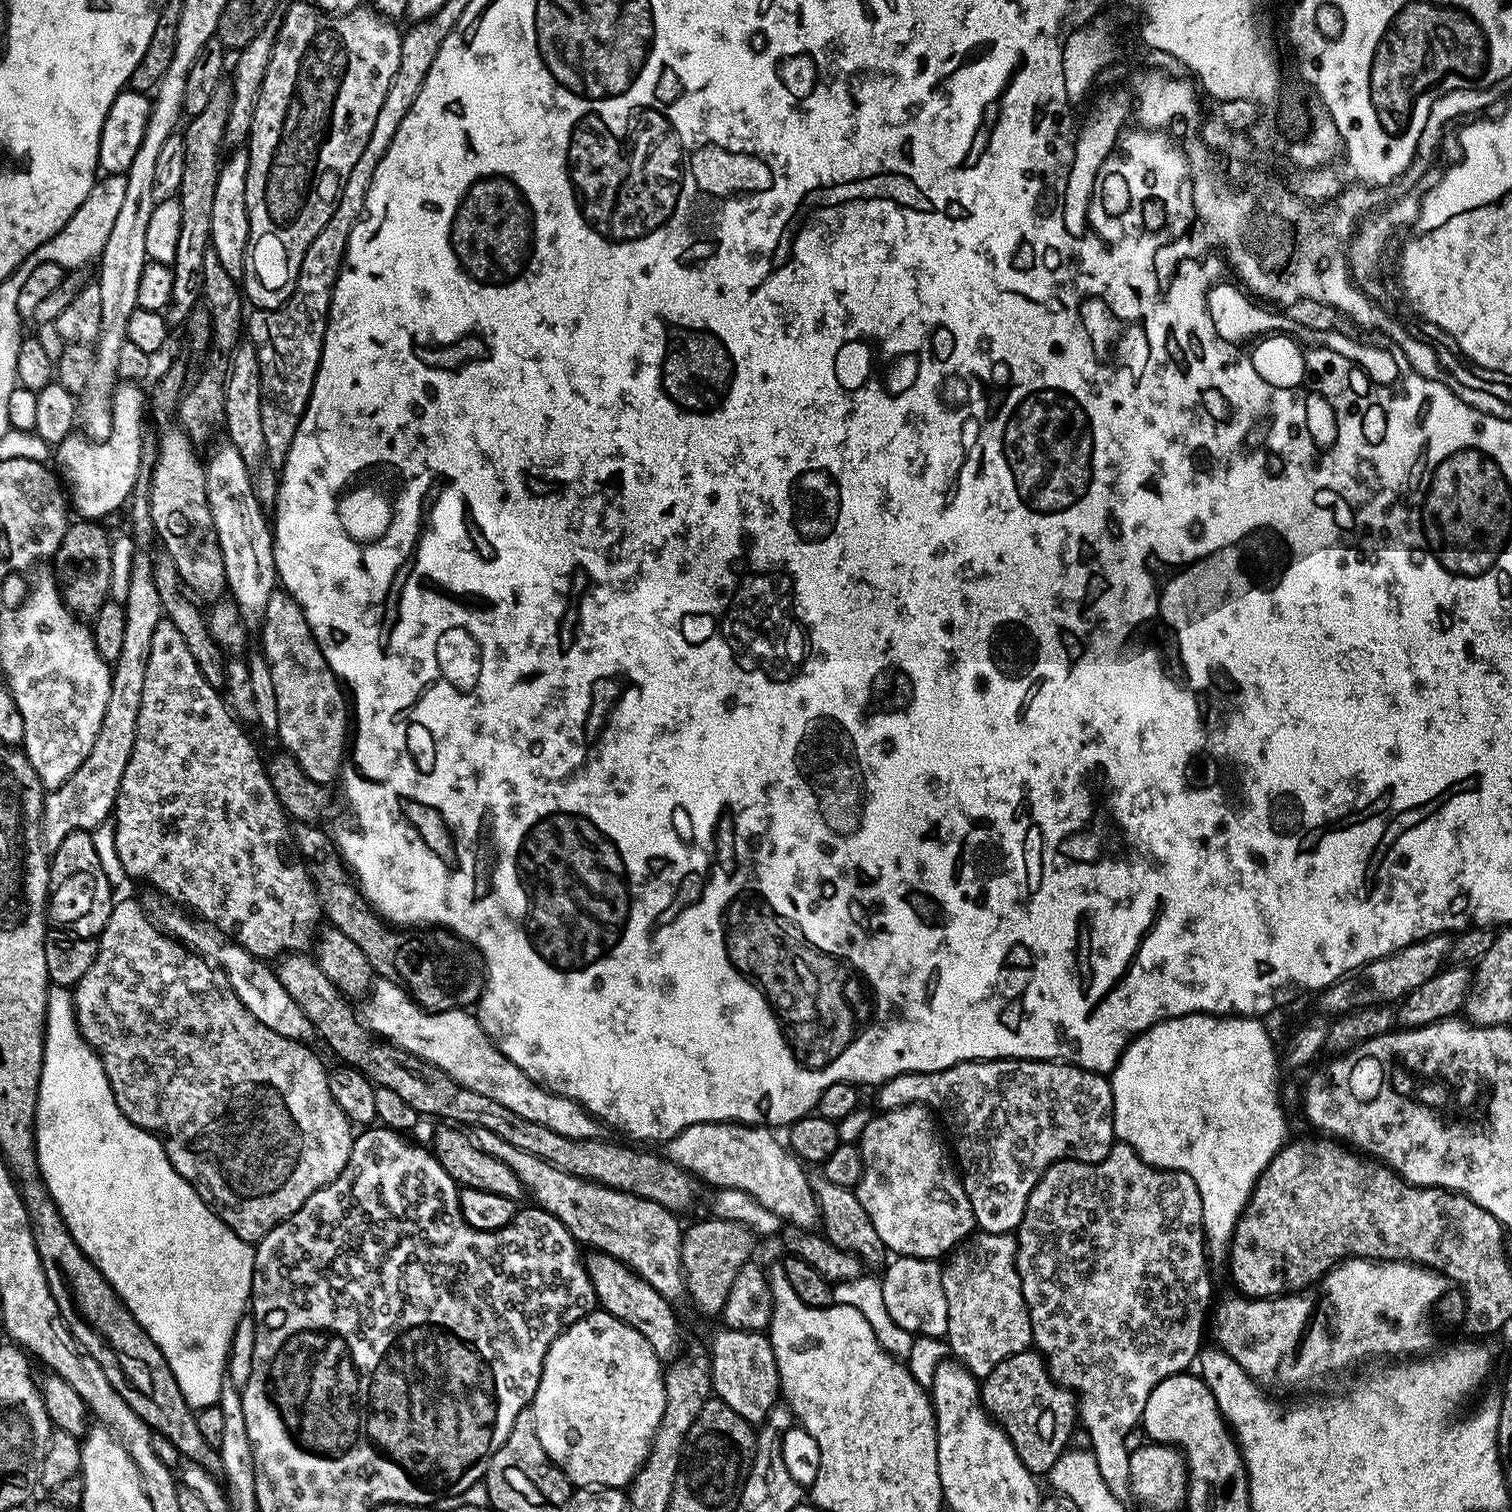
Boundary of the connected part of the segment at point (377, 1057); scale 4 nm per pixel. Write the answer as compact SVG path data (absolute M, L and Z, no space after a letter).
M305 952L283 953L275 961L274 971L278 982L282 982L286 994L290 994L290 998L294 998L294 1002L298 1002L298 1006L302 1006L306 1018L310 1018L310 1022L316 1027L316 1036L319 1039L324 1039L344 1059L341 1061L365 1072L373 1084L394 1090L394 1094L399 1094L404 1101L410 1102L410 1106L414 1106L414 1110L421 1117L437 1116L440 1122L447 1122L452 1126L463 1126L468 1130L477 1128L490 1130L491 1133L498 1134L500 1138L505 1139L511 1146L518 1146L518 1150L522 1150L526 1154L534 1154L538 1158L550 1162L550 1166L554 1166L566 1174L614 1190L629 1192L635 1196L646 1198L650 1202L658 1202L658 1206L666 1206L666 1210L677 1214L684 1214L684 1211L699 1198L700 1188L702 1189L701 1181L691 1172L687 1172L685 1168L668 1159L667 1155L655 1156L652 1152L639 1152L636 1148L627 1148L624 1144L611 1144L608 1140L587 1140L587 1135L584 1134L578 1138L558 1134L554 1130L550 1130L550 1126L530 1122L526 1118L514 1114L514 1110L506 1110L506 1106L502 1106L502 1102L494 1102L494 1098L486 1098L486 1094L478 1094L478 1090L470 1090L466 1086L454 1082L454 1078L450 1078L450 1074L438 1070L430 1062L419 1060L414 1054L404 1052L396 1045L377 1038L369 1032L363 1019L357 1013L356 1016L352 1013L351 1006L347 1004L349 1001L334 986L334 982L330 982L330 978L326 978L326 974L322 974L322 970L316 965L315 959L311 955Z

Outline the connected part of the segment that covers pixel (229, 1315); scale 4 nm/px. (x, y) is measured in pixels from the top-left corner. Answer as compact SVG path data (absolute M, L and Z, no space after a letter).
M52 986L48 990L48 1013L44 1023L41 1105L66 1107L68 1100L56 1084L64 1084L67 1080L85 1080L90 1087L104 1092L104 1097L86 1101L85 1112L39 1113L36 1160L40 1163L48 1192L74 1242L92 1257L132 1317L150 1338L154 1338L158 1350L162 1350L174 1378L180 1381L180 1389L189 1406L193 1410L209 1408L219 1398L220 1383L234 1343L232 1331L236 1324L232 1320L238 1319L243 1312L245 1315L250 1304L252 1278L249 1274L256 1268L255 1247L238 1238L238 1234L234 1234L234 1230L230 1230L230 1226L226 1226L226 1222L222 1222L222 1218L218 1218L212 1207L199 1196L194 1186L174 1170L163 1139L138 1127L122 1114L114 1090L108 1086L100 1056L85 1042L76 1024L73 993L67 988Z

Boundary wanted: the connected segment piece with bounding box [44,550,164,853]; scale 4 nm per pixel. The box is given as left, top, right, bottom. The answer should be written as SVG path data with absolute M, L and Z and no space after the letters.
M133 551L132 566L127 569L128 593L123 599L124 613L126 614L126 634L122 641L122 654L114 662L112 681L110 682L110 698L106 702L106 714L102 718L102 726L98 730L98 738L94 738L94 750L82 762L82 766L74 772L58 789L49 791L44 797L44 846L49 853L56 852L62 846L62 838L66 834L96 830L104 819L113 815L116 806L116 795L120 793L122 774L130 762L130 754L136 737L138 726L138 710L142 706L142 686L146 686L146 662L150 658L150 642L154 638L154 626L164 616L162 598L158 589L154 587L152 577L153 553Z

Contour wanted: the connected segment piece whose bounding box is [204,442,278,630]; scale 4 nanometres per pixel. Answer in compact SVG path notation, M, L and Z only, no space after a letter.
M227 442L221 443L222 446L213 454L209 460L206 460L206 467L204 473L206 474L206 498L208 499L208 505L210 506L210 518L214 522L214 530L216 531L216 537L218 538L218 546L222 550L222 562L224 563L224 583L226 585L227 595L230 597L232 595L231 603L234 605L236 603L236 608L238 611L244 615L244 620L249 624L253 630L259 629L261 627L264 611L266 606L270 602L273 592L277 591L278 588L278 577L276 574L276 567L274 566L274 550L272 549L272 530L270 527L270 520L267 516L265 509L261 508L258 498L254 494L254 476L253 473L248 471L246 462L242 462L242 454L238 454L238 450Z

